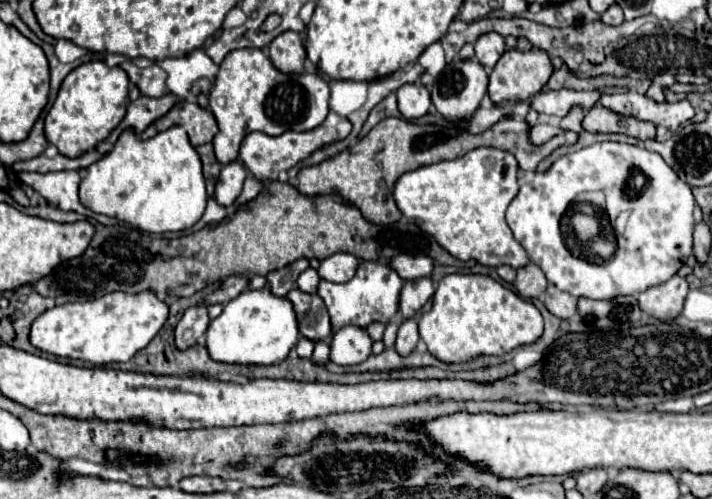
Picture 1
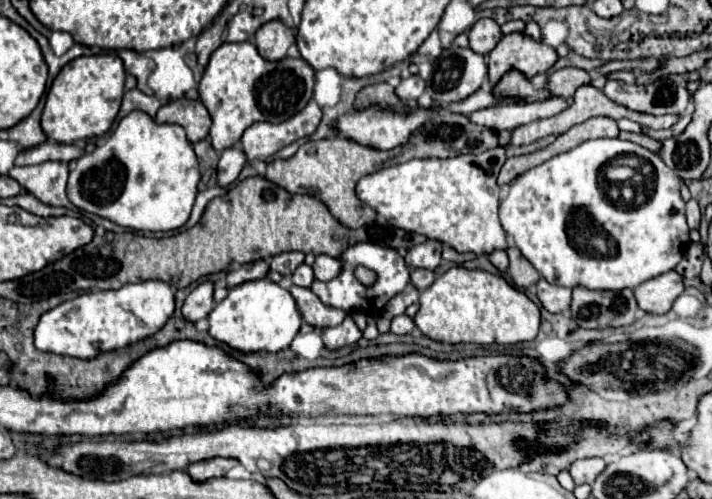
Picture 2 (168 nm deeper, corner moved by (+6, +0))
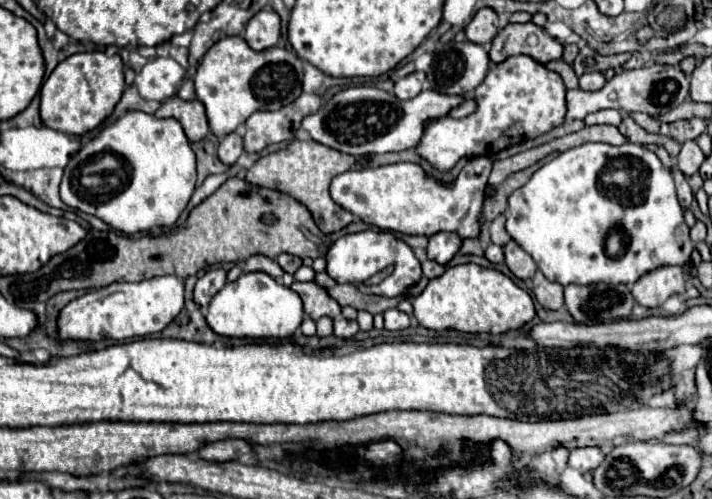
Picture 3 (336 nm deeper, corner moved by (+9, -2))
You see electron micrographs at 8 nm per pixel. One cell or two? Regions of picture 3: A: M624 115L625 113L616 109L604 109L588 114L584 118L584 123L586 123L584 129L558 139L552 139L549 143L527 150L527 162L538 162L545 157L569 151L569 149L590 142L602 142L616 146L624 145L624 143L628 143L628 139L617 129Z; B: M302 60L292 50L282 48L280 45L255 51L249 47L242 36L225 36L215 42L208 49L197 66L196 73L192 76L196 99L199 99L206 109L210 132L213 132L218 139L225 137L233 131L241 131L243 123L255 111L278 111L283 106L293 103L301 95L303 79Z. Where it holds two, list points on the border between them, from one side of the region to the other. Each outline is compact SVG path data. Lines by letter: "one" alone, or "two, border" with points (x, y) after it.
A: two, border (586, 126), (592, 124), (613, 124), (616, 126)
B: one

